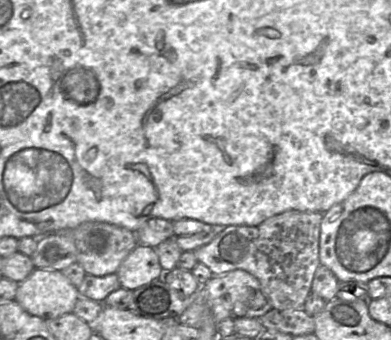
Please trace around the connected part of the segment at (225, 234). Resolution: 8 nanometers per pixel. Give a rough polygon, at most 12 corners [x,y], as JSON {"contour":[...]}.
{"contour":[[323,213],[224,227],[194,250],[212,275],[245,270],[272,308],[299,309]]}

